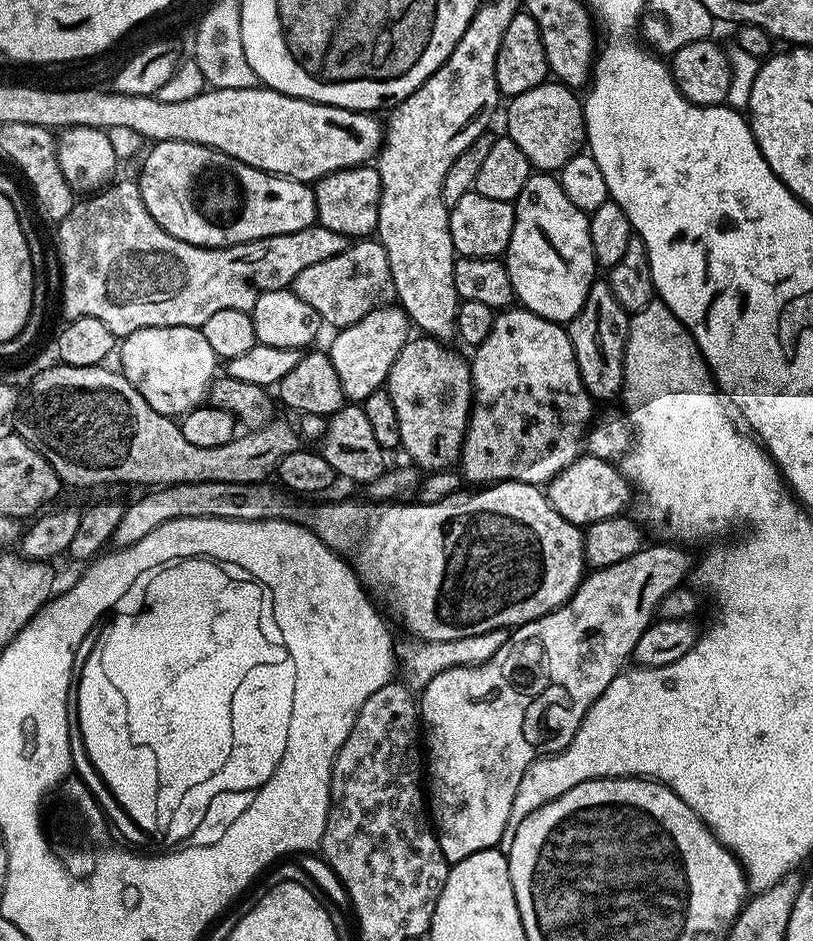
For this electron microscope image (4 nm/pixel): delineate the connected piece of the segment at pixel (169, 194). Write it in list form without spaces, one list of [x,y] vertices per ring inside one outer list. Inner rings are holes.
[[[162,140],[151,145],[152,148],[143,157],[144,169],[138,175],[138,183],[140,193],[142,194],[142,202],[146,202],[146,210],[150,210],[150,214],[154,218],[154,222],[158,222],[158,226],[162,226],[162,230],[166,230],[174,238],[178,238],[182,242],[190,242],[197,244],[199,248],[229,248],[235,244],[245,244],[246,242],[254,242],[262,238],[271,238],[278,234],[294,234],[294,230],[306,230],[313,227],[317,223],[316,219],[316,193],[305,181],[290,180],[287,176],[273,176],[271,172],[263,172],[254,166],[246,166],[242,162],[238,162],[234,158],[230,158],[226,154],[222,154],[213,148],[207,148],[201,144],[191,144],[190,142],[178,142],[177,140]]]

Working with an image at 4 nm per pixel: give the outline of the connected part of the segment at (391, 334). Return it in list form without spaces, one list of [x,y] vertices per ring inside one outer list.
[[[385,306],[370,310],[370,314],[366,314],[366,318],[358,318],[358,322],[341,328],[335,333],[336,337],[333,338],[332,345],[327,345],[326,351],[330,362],[334,362],[334,371],[338,374],[338,382],[342,384],[345,401],[363,402],[366,398],[370,398],[370,394],[374,394],[374,390],[387,385],[390,370],[394,366],[398,354],[410,339],[408,328],[410,329],[410,321],[403,308]]]

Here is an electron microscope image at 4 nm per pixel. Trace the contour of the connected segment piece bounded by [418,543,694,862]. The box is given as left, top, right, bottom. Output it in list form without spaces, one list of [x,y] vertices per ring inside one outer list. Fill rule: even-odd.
[[[672,543],[673,545],[651,544],[639,548],[634,554],[630,554],[630,558],[626,558],[614,566],[589,571],[580,581],[575,594],[563,606],[555,608],[553,612],[542,618],[534,618],[530,622],[521,624],[518,628],[511,629],[504,644],[489,660],[481,664],[442,670],[434,678],[430,678],[430,682],[419,693],[418,707],[420,719],[424,723],[422,740],[426,745],[426,796],[430,801],[431,811],[434,813],[434,827],[440,849],[450,862],[470,858],[470,854],[478,854],[478,850],[495,848],[500,844],[502,830],[506,830],[506,822],[510,818],[510,806],[514,806],[514,793],[518,791],[518,782],[522,782],[522,774],[526,774],[528,767],[540,757],[552,756],[556,752],[561,752],[572,741],[574,734],[578,734],[578,726],[590,710],[592,703],[603,694],[606,686],[610,686],[610,682],[614,682],[614,678],[619,672],[625,671],[638,638],[642,638],[642,634],[652,625],[654,617],[659,613],[662,598],[666,598],[666,594],[670,594],[670,590],[681,587],[687,581],[684,580],[687,576],[689,579],[694,568],[694,560],[688,557],[688,552],[684,549],[687,547],[677,546],[675,543]]]

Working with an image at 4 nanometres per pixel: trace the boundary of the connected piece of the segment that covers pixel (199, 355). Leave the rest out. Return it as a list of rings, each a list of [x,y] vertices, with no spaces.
[[[150,326],[134,330],[118,344],[119,371],[158,410],[158,414],[173,418],[201,407],[207,401],[208,388],[218,375],[218,358],[210,350],[203,331],[190,326]]]

